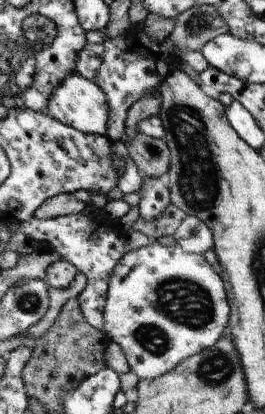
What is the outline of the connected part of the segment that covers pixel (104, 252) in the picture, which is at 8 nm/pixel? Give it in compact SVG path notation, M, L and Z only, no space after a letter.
M82 212L50 219L36 219L32 216L29 220L20 222L18 230L28 240L46 240L51 248L58 250L63 257L77 267L80 273L85 275L85 286L75 299L87 324L101 331L104 323L102 312L106 301L108 280L124 250L122 240L113 231L110 219L95 216L89 220Z

